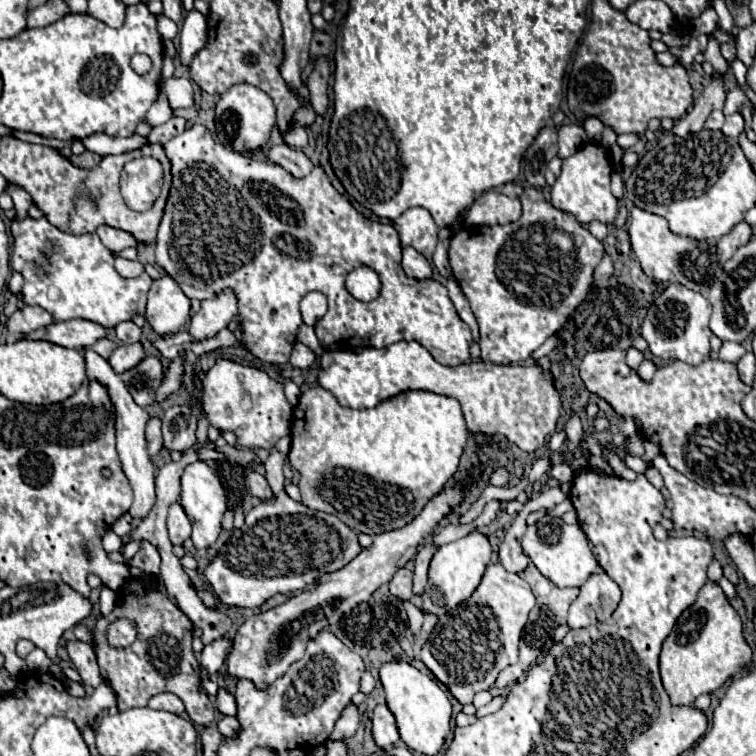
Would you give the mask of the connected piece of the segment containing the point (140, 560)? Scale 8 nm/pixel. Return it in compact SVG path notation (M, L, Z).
M142 542L140 552L128 562L128 566L140 568L140 570L150 572L150 574L158 574L158 568L160 568L160 554L158 554L158 550L156 550L150 542Z

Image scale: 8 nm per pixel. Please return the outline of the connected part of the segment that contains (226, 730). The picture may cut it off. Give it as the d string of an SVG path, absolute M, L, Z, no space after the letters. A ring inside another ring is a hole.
M224 716L218 722L218 730L222 736L236 736L240 732L240 722L234 716Z

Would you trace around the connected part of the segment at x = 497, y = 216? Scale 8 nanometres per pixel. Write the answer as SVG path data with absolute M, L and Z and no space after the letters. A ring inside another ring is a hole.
M488 190L484 192L472 208L468 208L466 224L468 226L496 226L496 224L508 224L520 218L520 200L508 198L500 192Z

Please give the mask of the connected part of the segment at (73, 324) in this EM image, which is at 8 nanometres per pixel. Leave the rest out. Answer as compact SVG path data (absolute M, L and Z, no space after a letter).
M66 320L66 322L54 322L48 328L30 332L28 336L24 334L22 338L28 340L48 340L52 344L64 346L64 348L88 348L92 346L96 340L106 336L106 328L102 328L100 324L88 322L88 320Z

